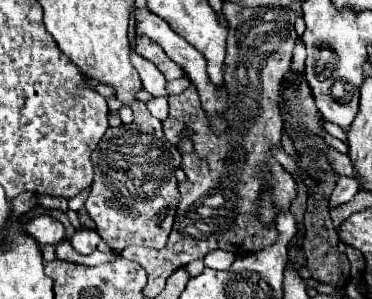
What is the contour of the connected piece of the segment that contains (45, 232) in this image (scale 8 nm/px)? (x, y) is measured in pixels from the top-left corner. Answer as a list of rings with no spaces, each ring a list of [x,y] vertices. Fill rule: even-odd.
[[[36,216],[32,222],[28,222],[24,226],[24,232],[34,236],[38,240],[38,244],[58,244],[64,240],[66,230],[64,226],[52,218],[52,216]]]

